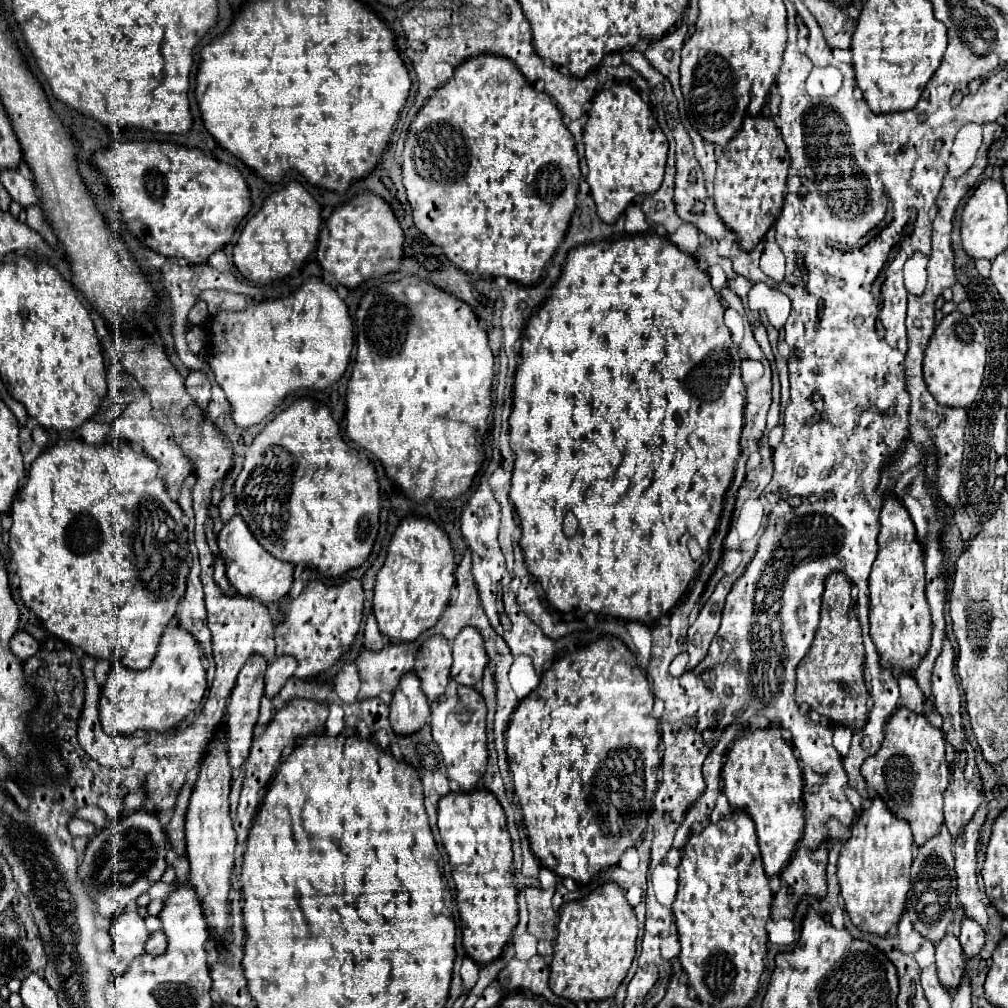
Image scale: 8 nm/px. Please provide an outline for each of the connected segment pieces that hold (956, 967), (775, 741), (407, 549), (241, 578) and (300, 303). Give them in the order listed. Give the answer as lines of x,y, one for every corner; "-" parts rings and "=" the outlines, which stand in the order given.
948,933
936,945
936,967
938,967
940,983
950,993
954,993
964,977
964,957
962,957
962,947
952,933
=
780,727
756,729
740,737
728,751
726,763
722,767
724,795
728,797
732,809
746,811
758,835
758,845
764,859
764,869
768,877
776,877
790,863
796,845
804,837
804,797
802,797
802,771
794,749
782,737
=
404,519
388,547
384,567
374,587
374,617
390,641
416,641
436,625
450,603
454,579
454,551
448,535
430,519
=
234,515
224,525
224,529
218,535
218,547
220,547
220,557
226,565
226,577
230,585
236,591
240,591
240,595
256,599
266,607
274,607
280,603
280,599
284,599
290,593
294,581
292,579
294,567
290,563
278,561
276,557
268,555
268,551
264,551
264,547
260,547
260,543
252,539
252,533
248,531
248,525
244,525
240,515
=
318,277
308,279
296,291
296,295
252,303
240,313
220,313
218,317
214,317
208,329
208,337
212,337
212,373
232,405
234,423
242,429
258,425
284,401
284,397
288,397
296,389
326,389
336,383
346,373
354,347
354,327
346,303
332,287
328,287

